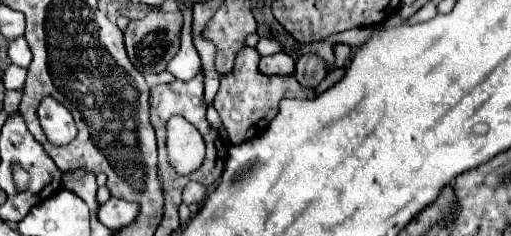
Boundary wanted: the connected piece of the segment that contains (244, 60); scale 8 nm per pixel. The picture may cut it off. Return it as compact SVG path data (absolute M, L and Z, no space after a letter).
M243 48L237 58L235 58L235 66L233 72L221 78L221 86L219 92L215 96L215 110L219 112L223 126L227 128L229 140L233 144L241 144L249 138L259 136L269 122L277 116L279 112L279 102L283 98L315 98L315 90L313 88L303 88L295 76L263 76L257 68L259 62L259 54L253 48Z

